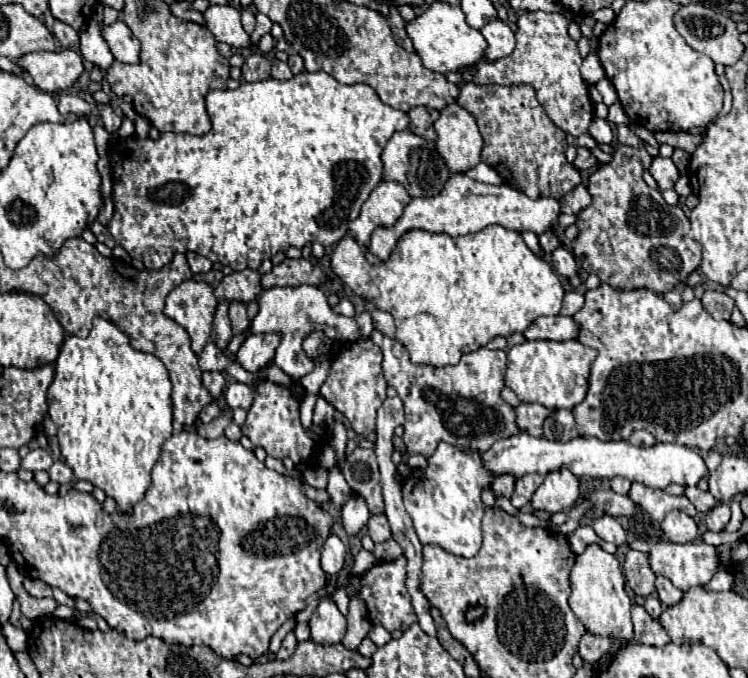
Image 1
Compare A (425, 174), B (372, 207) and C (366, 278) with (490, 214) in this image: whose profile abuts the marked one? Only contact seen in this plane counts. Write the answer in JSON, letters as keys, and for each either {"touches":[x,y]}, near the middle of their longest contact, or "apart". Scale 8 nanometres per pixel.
{"A":{"touches":[434,194]},"B":{"touches":[388,226]},"C":{"touches":[449,234]}}

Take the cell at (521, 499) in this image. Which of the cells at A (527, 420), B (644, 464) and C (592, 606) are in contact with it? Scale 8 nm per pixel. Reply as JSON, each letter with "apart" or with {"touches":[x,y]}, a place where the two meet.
{"A":"apart","B":{"touches":[531,473]},"C":"apart"}

